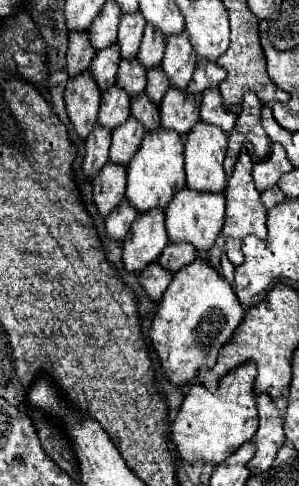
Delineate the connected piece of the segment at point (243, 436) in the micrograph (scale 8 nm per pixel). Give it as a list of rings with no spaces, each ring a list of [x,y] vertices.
[[[246,363],[236,367],[230,375],[220,381],[216,393],[206,391],[202,385],[192,385],[188,395],[176,415],[172,425],[172,441],[182,461],[194,465],[198,461],[220,465],[228,459],[242,443],[250,441],[258,427],[258,411],[256,411],[256,397],[254,397],[254,379],[256,367],[254,363]]]

